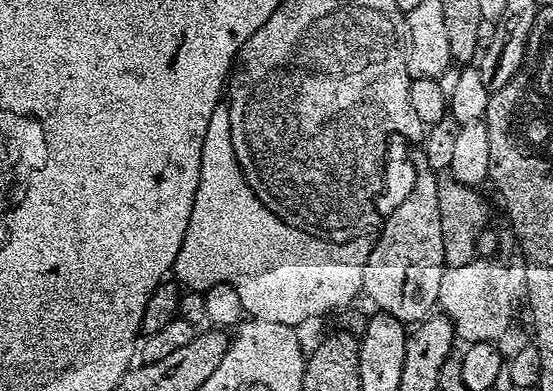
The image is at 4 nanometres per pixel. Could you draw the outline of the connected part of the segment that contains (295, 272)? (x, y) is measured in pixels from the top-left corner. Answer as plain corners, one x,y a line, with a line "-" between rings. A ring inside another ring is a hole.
226,104
215,108
213,119
209,119
209,131
205,131
205,147
201,147
201,179
193,215
189,215
189,227
185,227
185,239
181,251
177,251
173,270
174,280
180,286
191,291
205,291
217,283
229,283
237,287
241,307
248,318
302,327
310,317
339,309
363,293
365,263
369,263
372,244
372,238
367,235
357,236
352,241
322,241
320,237
286,225
269,211
265,203
257,199
237,163

